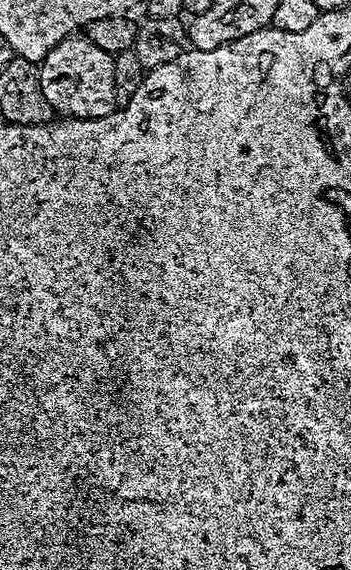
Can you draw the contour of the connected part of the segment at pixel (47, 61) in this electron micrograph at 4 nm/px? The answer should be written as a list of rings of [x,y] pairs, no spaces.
[[[87,36],[62,38],[55,48],[51,48],[51,52],[40,59],[37,75],[43,96],[54,115],[65,118],[102,118],[118,109],[113,55],[96,46]]]

